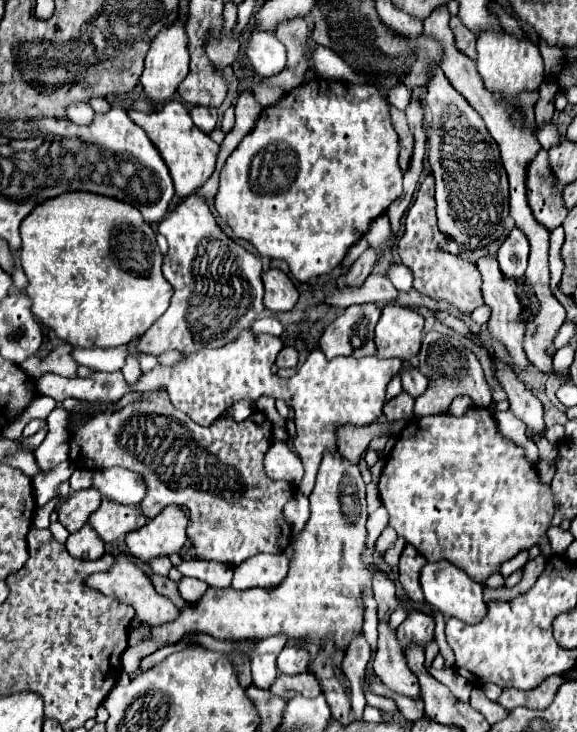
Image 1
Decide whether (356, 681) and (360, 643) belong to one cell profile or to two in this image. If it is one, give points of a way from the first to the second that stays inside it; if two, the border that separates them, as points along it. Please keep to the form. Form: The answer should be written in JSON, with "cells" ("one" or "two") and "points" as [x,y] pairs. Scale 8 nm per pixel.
{"cells":"one","points":[[354,662]]}

